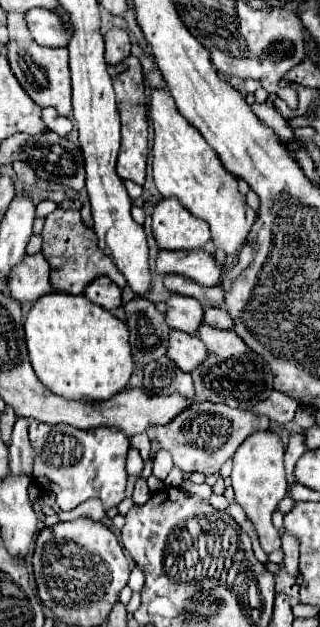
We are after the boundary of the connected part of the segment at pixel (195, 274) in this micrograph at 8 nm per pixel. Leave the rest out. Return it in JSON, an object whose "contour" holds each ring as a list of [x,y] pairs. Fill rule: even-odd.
{"contour":[[[160,250],[156,260],[156,270],[160,274],[180,274],[202,286],[218,286],[222,282],[222,266],[216,264],[216,258],[206,252],[168,252]]]}

